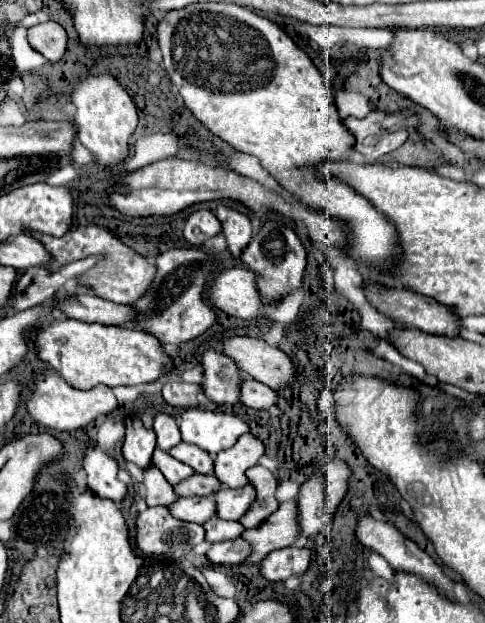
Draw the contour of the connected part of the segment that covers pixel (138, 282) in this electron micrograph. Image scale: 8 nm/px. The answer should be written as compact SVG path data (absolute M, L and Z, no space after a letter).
M96 225L74 227L74 229L66 231L62 237L52 237L52 235L44 235L44 233L38 233L38 231L30 231L30 235L34 239L38 239L46 247L46 251L52 255L52 261L48 265L44 265L44 269L48 273L56 273L72 261L86 259L90 255L102 255L104 259L98 261L86 273L82 273L78 277L78 283L92 289L92 293L96 297L102 297L102 299L112 301L112 303L128 305L128 303L140 299L140 295L144 295L144 291L148 291L148 283L152 281L152 275L156 273L152 263L148 263L142 255L138 255L136 251L126 247L120 239L116 239L114 235L110 235L108 231L104 231L102 227L96 227Z

